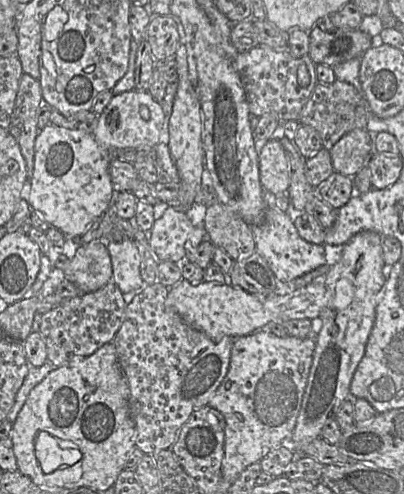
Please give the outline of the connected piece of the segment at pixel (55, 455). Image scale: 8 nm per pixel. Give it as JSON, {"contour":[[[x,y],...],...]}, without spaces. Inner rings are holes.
{"contour":[[[40,431],[36,436],[35,455],[45,474],[72,466],[82,458],[77,447],[61,448],[57,437],[45,431]]]}

